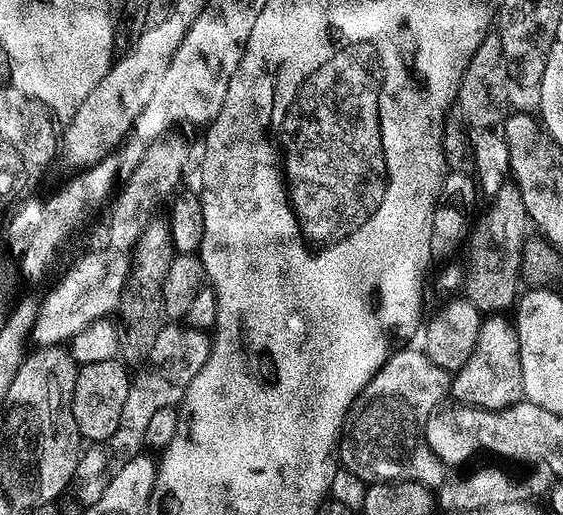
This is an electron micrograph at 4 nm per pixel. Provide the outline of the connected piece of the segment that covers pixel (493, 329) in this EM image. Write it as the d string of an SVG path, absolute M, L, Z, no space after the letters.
M491 313L480 322L477 345L469 361L454 372L449 383L449 395L455 398L452 400L456 404L491 411L503 410L523 399L519 342L515 336L514 322L506 314Z

